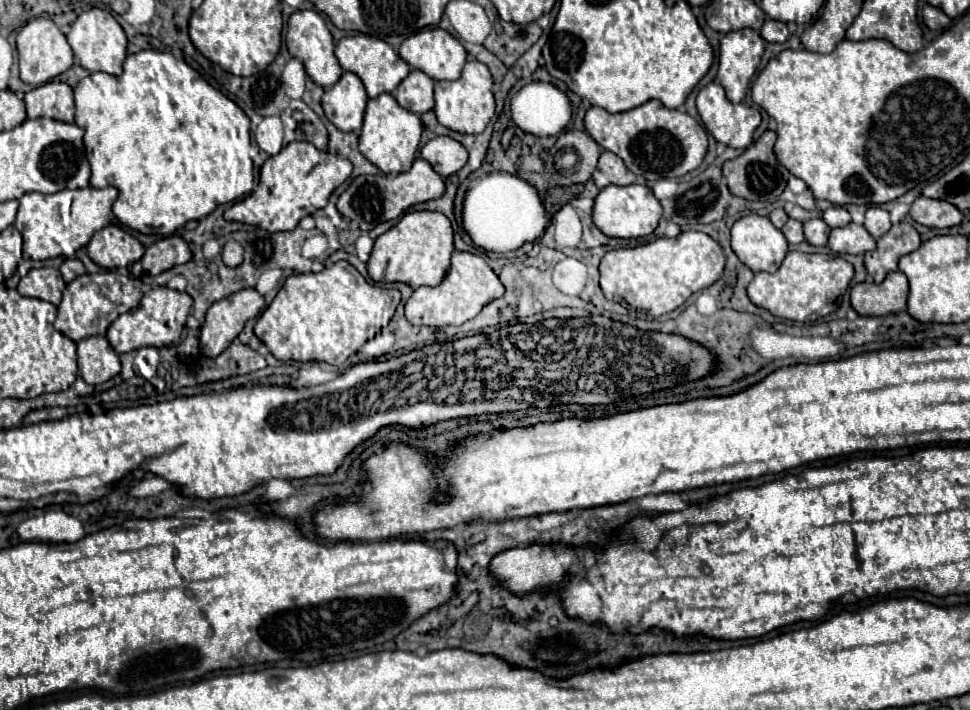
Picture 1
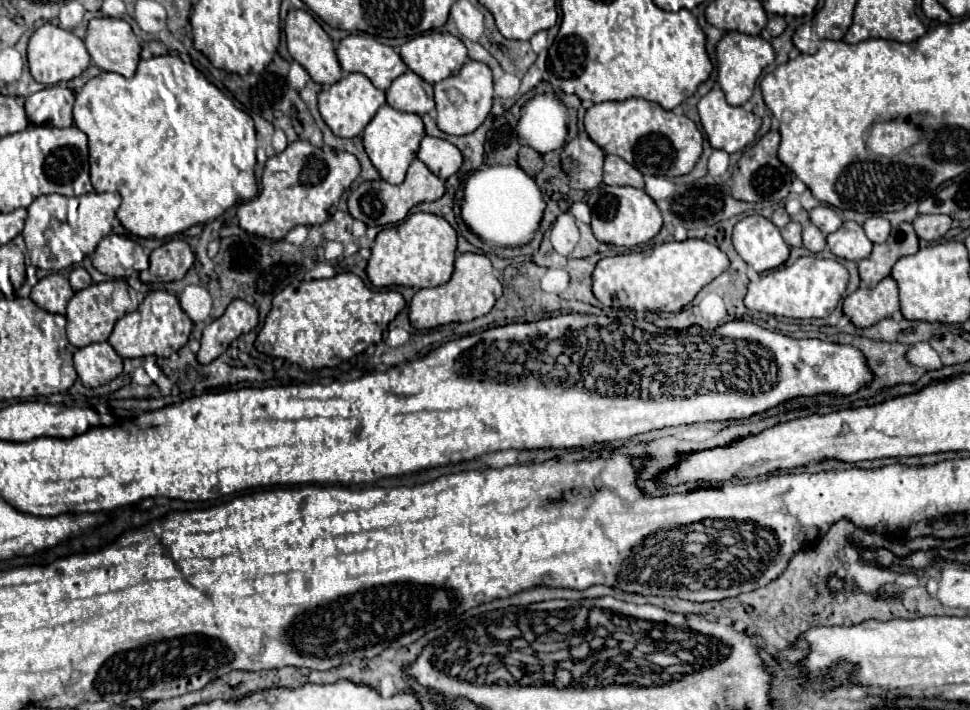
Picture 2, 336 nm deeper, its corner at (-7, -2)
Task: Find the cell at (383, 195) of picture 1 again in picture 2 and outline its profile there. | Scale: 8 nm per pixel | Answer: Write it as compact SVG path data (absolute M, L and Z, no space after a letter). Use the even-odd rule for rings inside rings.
M414 158L414 162L408 168L406 180L398 186L386 182L386 180L372 180L372 182L362 182L350 196L348 196L348 212L352 214L352 218L362 220L366 226L386 226L386 224L398 224L402 222L408 212L418 206L420 202L434 202L438 198L442 198L442 194L446 192L444 180L440 180L438 176L434 176L428 166Z

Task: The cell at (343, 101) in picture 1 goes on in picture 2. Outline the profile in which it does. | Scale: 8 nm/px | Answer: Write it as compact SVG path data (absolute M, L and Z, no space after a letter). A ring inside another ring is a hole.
M346 74L340 82L332 84L328 90L322 90L318 94L320 114L322 114L324 122L330 126L330 130L340 138L358 136L384 102L386 102L384 92L378 90L364 74Z

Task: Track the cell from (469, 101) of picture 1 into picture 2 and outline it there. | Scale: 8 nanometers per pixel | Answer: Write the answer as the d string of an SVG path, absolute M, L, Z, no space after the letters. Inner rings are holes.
M468 60L464 64L464 68L460 70L458 76L450 76L448 80L436 82L434 84L434 100L436 100L436 124L442 132L452 134L452 136L464 136L474 132L490 114L492 108L492 98L494 98L494 90L492 90L492 72L484 62L476 62L476 60ZM452 94L458 94L462 100L458 104L452 102Z

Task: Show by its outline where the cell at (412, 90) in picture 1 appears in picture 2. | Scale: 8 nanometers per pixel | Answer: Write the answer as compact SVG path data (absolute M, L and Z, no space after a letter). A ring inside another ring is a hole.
M412 70L398 76L390 86L390 106L400 112L428 114L434 110L434 92L432 84L422 80Z

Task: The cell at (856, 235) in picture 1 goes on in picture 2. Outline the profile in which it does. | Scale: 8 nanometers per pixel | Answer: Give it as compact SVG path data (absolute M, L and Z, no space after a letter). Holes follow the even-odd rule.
M844 222L836 232L828 234L828 248L834 256L846 260L862 260L872 252L872 242L868 240L864 228L856 222Z

